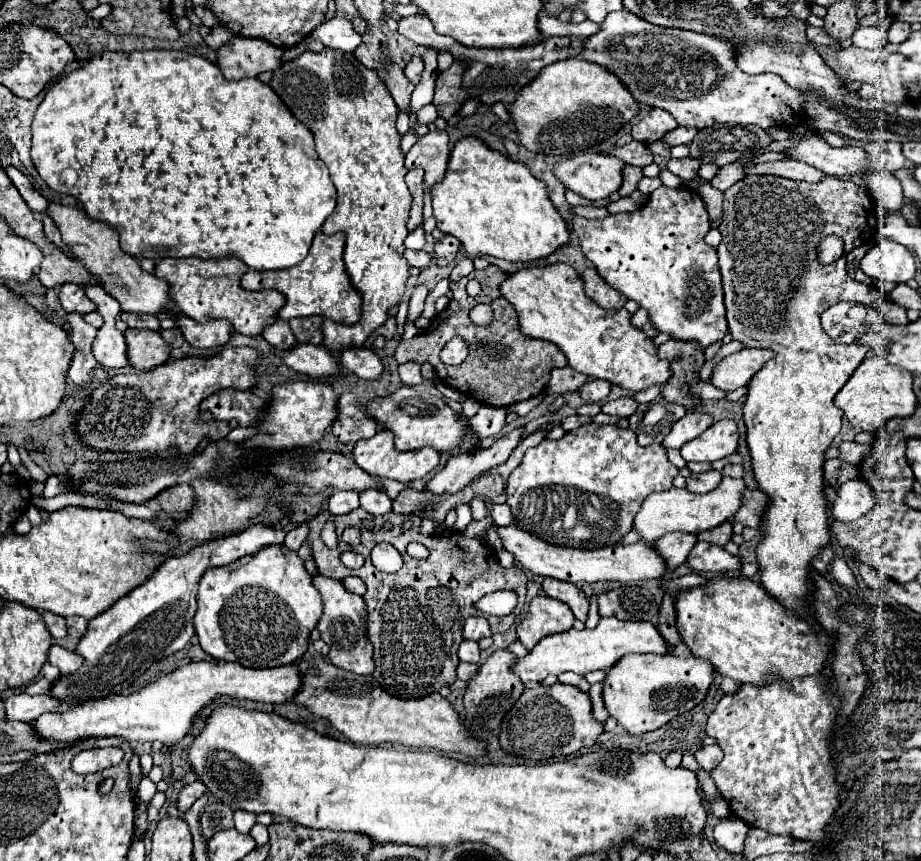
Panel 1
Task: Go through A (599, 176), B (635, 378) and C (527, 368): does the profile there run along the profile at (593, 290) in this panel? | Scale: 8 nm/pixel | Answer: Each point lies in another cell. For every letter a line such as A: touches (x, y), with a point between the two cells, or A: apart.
A: apart
B: touches (594, 300)
C: apart

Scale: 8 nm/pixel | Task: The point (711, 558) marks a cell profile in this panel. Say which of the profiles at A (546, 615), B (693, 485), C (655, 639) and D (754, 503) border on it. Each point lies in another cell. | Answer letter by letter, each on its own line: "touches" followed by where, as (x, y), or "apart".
A: apart
B: apart
C: apart
D: apart

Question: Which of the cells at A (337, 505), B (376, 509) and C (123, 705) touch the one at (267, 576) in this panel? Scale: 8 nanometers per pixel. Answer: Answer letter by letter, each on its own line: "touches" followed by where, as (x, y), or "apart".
A: apart
B: apart
C: touches (252, 667)

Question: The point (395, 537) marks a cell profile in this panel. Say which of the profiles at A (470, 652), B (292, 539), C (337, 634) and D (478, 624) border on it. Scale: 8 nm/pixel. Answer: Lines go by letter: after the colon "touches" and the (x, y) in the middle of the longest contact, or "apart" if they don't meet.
A: touches (457, 652)
B: touches (308, 531)
C: touches (368, 635)
D: touches (464, 623)

